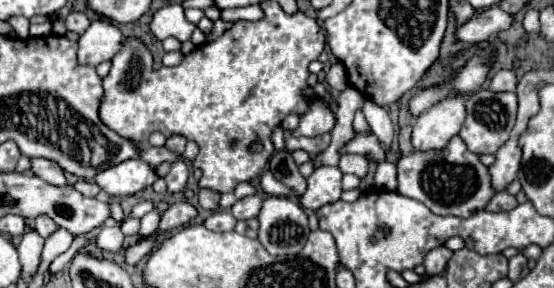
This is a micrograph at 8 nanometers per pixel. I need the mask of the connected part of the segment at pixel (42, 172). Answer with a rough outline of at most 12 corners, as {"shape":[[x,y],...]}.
{"shape":[[32,158],[32,172],[52,186],[68,186],[52,160]]}

